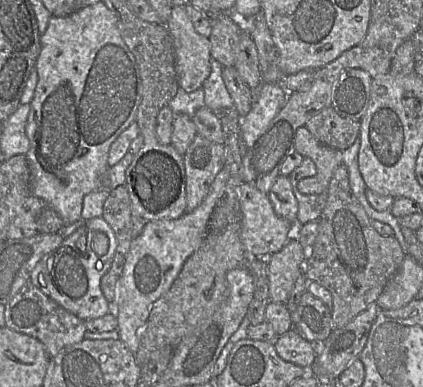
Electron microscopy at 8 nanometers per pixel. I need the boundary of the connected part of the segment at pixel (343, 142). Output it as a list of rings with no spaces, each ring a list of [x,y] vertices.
[[[331,107],[314,115],[304,127],[320,143],[340,151],[351,147],[360,134],[360,121],[343,118]]]

